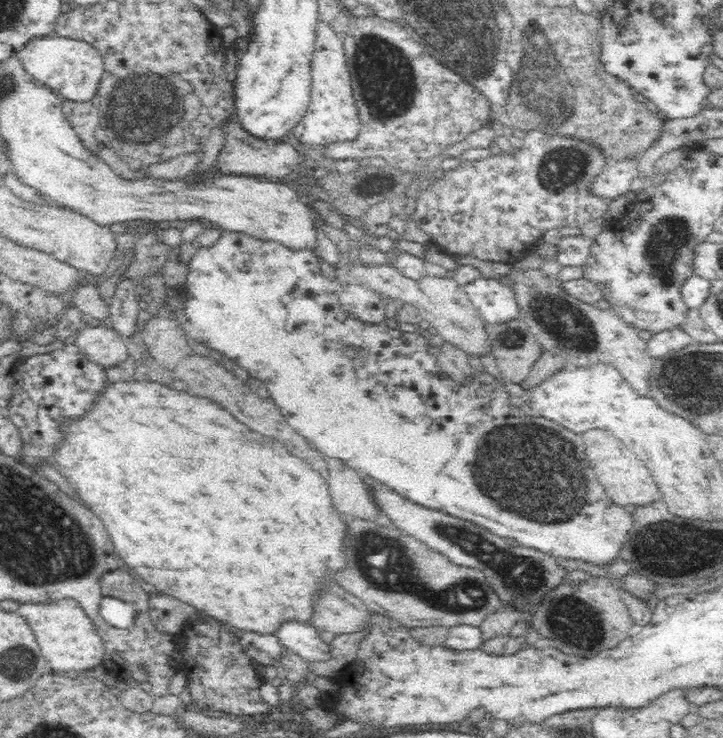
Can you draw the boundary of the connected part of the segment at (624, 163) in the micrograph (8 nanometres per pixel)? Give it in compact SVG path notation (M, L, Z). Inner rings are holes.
M632 156L626 157L624 160L620 161L613 160L614 166L605 168L604 172L602 172L600 176L597 176L596 180L594 180L594 186L592 186L597 196L604 196L608 199L616 200L618 197L624 196L626 193L630 192L632 182L634 182L636 178L641 178L642 173L628 164L628 158L632 158Z

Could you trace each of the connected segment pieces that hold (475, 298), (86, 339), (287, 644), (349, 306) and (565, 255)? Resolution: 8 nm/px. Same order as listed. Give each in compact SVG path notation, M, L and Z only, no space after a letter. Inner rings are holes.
M478 275L476 280L465 285L465 291L487 324L519 319L519 304L510 286Z
M83 326L69 341L103 368L120 366L128 358L124 336L111 327Z
M288 620L275 633L284 650L290 650L315 664L328 660L329 645L322 641L319 632L310 623Z
M346 284L339 299L344 310L362 323L382 323L386 318L386 300L366 286Z
M580 234L578 236L559 236L554 239L554 242L557 246L556 259L562 265L561 268L572 268L572 266L582 267L586 264L593 240L590 240L590 236Z

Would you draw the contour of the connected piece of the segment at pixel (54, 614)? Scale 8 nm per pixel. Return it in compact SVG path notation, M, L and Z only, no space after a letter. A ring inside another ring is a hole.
M58 600L52 604L22 603L16 611L19 615L28 620L36 634L41 654L46 660L46 666L56 670L57 674L71 674L70 670L80 673L80 670L89 670L104 665L106 646L94 630L95 625L86 616L86 612L78 606L76 600Z

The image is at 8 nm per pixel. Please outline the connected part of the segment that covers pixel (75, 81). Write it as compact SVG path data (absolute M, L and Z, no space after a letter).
M50 34L43 37L34 37L17 54L25 71L38 82L54 90L64 101L85 103L89 101L105 73L105 64L100 53L90 44L81 40Z

